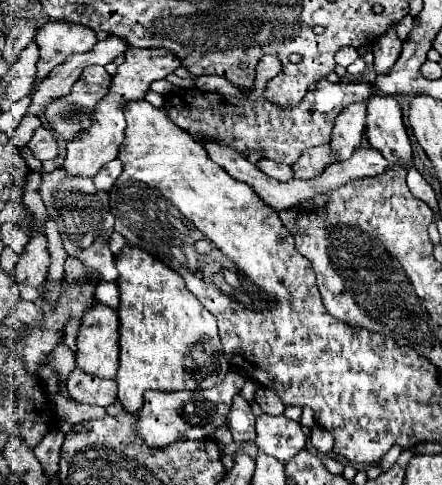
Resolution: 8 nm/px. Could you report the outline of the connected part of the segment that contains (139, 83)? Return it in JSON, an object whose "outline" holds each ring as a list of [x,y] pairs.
{"outline":[[[129,48],[125,54],[125,62],[117,68],[115,76],[111,76],[109,94],[105,98],[101,98],[97,102],[95,110],[89,114],[91,126],[67,142],[67,148],[65,148],[67,154],[65,154],[65,164],[63,164],[67,168],[67,172],[95,176],[103,164],[113,160],[117,156],[119,144],[125,138],[125,134],[123,134],[125,132],[125,114],[123,114],[125,104],[129,104],[133,100],[141,100],[149,92],[151,82],[165,78],[167,74],[171,74],[179,66],[181,66],[181,62],[177,58],[171,58],[171,54],[167,54],[165,50]]]}

